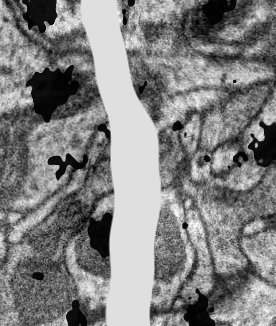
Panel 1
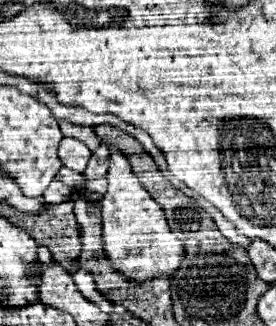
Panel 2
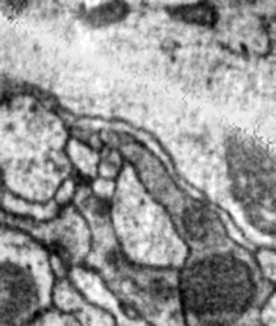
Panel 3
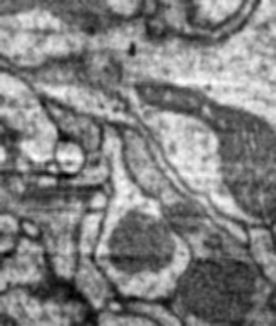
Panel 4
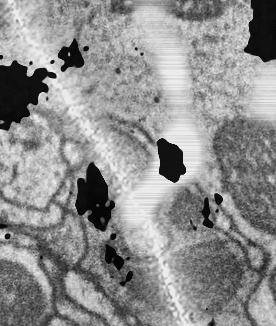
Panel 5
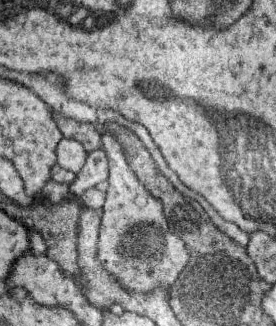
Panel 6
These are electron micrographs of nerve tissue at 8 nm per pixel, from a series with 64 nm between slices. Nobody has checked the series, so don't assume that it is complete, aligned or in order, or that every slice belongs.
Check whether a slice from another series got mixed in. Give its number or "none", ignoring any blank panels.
none

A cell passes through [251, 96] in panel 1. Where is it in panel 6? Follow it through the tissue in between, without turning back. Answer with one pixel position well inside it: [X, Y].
[86, 133]

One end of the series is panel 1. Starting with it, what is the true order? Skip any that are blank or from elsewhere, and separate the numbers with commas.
1, 4, 6, 2, 3, 5

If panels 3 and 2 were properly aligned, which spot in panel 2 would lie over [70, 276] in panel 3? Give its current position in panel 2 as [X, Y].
[62, 273]

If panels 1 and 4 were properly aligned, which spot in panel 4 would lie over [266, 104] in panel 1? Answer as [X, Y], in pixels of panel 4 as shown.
[36, 104]

